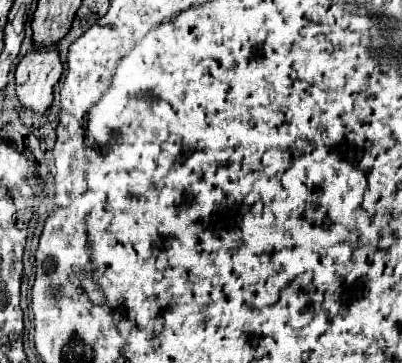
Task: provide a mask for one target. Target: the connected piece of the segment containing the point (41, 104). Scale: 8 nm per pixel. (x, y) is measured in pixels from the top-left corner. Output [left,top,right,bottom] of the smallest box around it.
[16,45,62,113]

